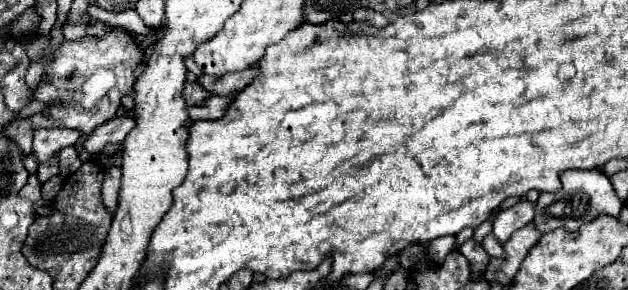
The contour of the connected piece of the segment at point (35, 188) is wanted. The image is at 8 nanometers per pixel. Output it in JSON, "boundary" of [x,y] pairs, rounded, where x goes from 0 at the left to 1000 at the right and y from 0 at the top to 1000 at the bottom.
{"boundary":[[[46,603],[46,624],[43,638],[30,659],[30,679],[37,686],[46,686],[53,707],[65,683],[65,631],[59,617],[59,603]]]}

